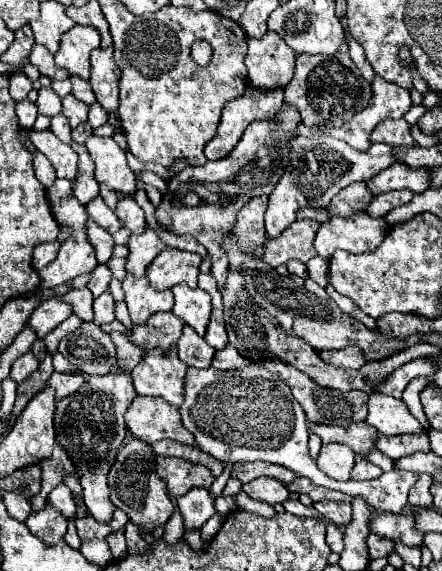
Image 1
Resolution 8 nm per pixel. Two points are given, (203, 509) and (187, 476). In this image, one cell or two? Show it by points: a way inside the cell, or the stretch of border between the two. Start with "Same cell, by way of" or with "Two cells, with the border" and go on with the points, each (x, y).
Two cells, with the border (174, 500), (178, 499), (180, 496), (184, 496), (184, 494), (187, 494), (188, 492), (191, 492), (192, 488), (208, 489)

